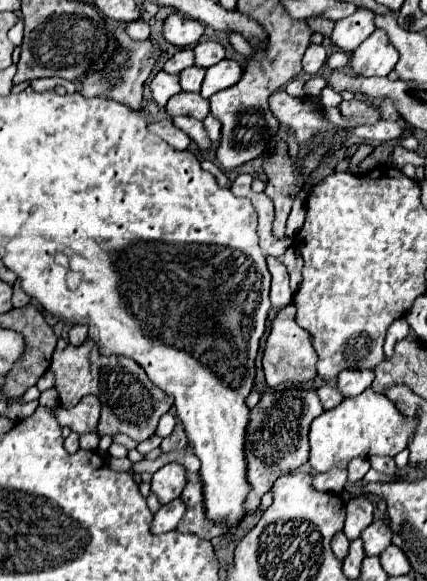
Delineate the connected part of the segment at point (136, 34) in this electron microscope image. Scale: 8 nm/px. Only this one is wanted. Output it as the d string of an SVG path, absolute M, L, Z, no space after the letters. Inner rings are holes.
M138 18L138 20L130 22L126 30L128 30L128 34L130 34L132 38L136 38L136 40L146 40L146 38L150 36L150 24L148 24L148 20L144 20L144 18Z

